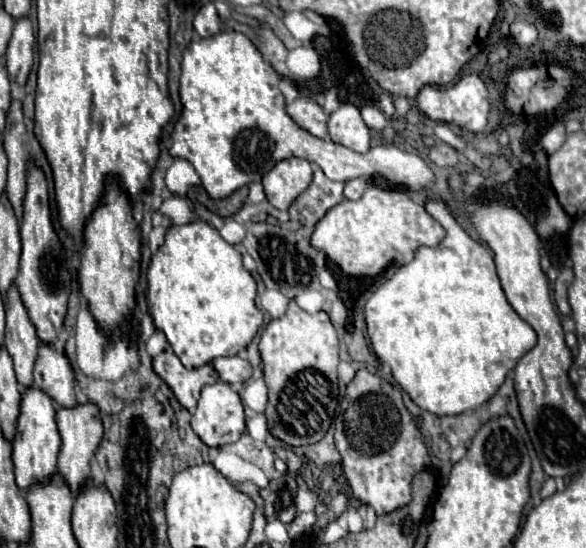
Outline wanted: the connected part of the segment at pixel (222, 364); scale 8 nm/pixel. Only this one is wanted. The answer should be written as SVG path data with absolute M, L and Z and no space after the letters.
M238 355L214 359L214 369L218 371L220 379L230 385L240 385L240 383L248 381L252 375L250 363L246 359L240 359Z

